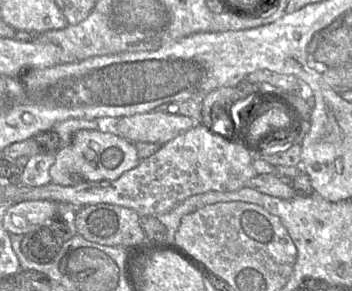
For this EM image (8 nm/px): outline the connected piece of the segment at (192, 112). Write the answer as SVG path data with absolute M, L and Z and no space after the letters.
M200 100L160 105L155 111L118 119L117 135L133 142L163 145L201 122Z

